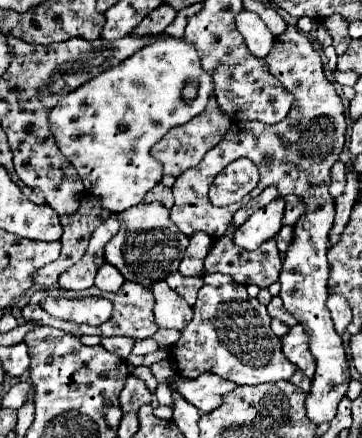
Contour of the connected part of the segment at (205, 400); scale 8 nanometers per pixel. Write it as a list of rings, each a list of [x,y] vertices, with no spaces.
[[[202,373],[196,379],[182,379],[182,377],[174,377],[174,383],[180,391],[180,395],[196,405],[202,413],[210,413],[214,409],[218,409],[222,405],[222,399],[226,397],[226,393],[232,393],[238,385],[234,385],[232,381],[222,381],[222,377],[214,375],[214,373]]]

